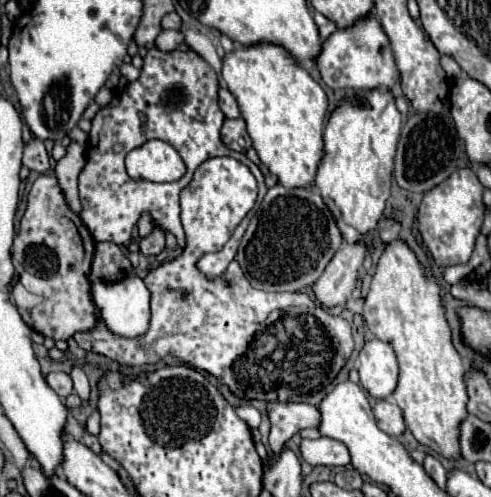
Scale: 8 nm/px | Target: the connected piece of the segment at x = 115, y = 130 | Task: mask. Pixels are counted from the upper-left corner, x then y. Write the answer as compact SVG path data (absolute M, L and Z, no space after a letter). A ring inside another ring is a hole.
M150 48L140 70L140 78L116 94L116 98L120 100L118 106L106 106L96 112L86 144L88 162L78 180L82 202L80 218L84 220L86 228L90 230L96 242L114 242L118 246L124 246L126 242L130 242L132 230L142 218L142 214L148 212L154 226L158 226L164 232L172 232L178 240L178 246L184 248L186 236L178 218L178 196L182 188L190 184L194 170L210 158L230 156L246 164L250 172L256 176L258 197L254 207L260 207L266 194L262 172L254 162L226 148L220 140L224 114L218 106L218 88L220 84L214 68L198 52L162 52L158 48ZM150 138L164 140L178 150L188 168L182 180L172 184L152 184L134 182L128 178L124 168L124 156Z

